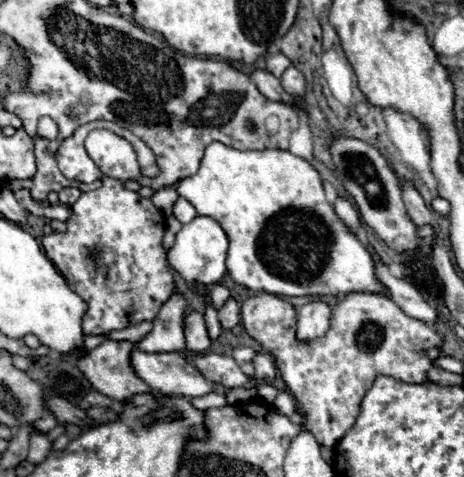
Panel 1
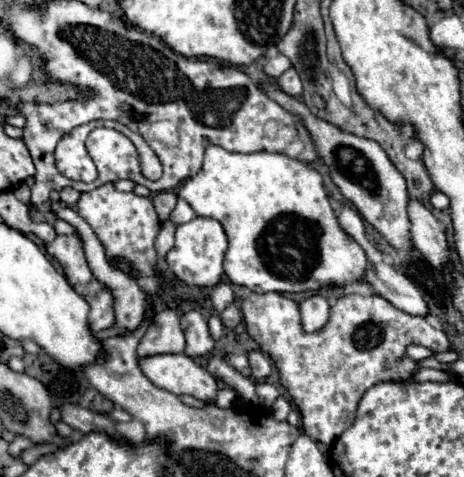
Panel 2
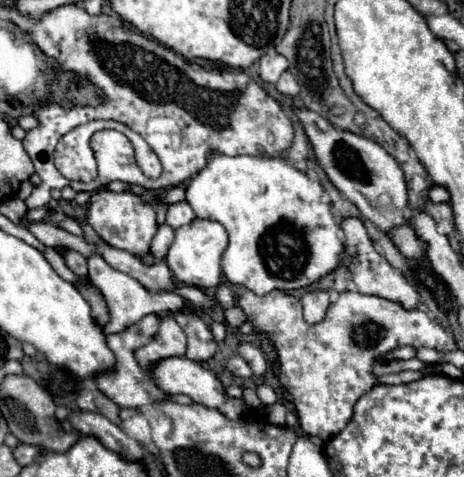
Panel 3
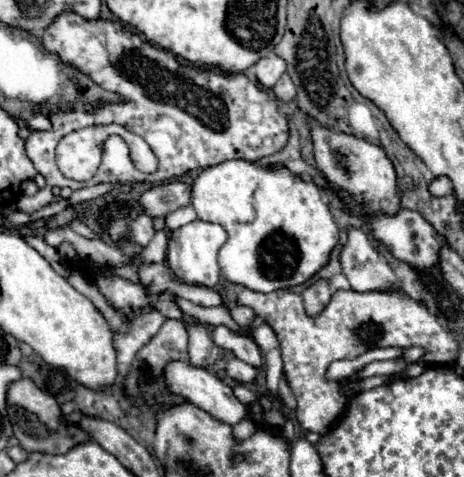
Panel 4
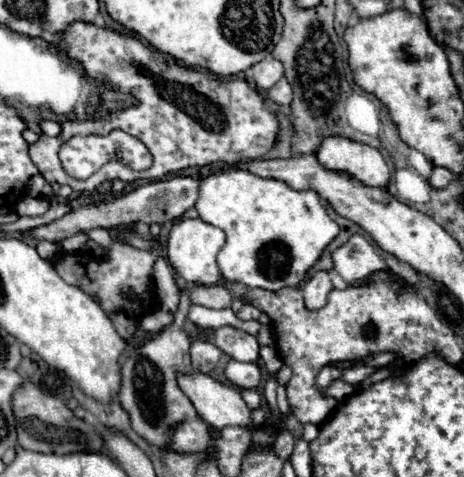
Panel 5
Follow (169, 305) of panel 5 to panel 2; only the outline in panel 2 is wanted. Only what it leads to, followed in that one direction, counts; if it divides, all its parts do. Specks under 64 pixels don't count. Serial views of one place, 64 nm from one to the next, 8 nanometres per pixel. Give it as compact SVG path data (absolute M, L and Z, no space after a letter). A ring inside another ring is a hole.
M190 310L182 314L182 330L186 334L186 354L188 356L208 356L214 348L214 340L208 332L208 324L200 312Z

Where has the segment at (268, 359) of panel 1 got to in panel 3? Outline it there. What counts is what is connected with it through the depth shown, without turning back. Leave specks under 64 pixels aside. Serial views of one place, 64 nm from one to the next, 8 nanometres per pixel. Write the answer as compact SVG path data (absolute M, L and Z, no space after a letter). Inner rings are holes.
M242 344L240 346L240 356L250 364L254 376L264 376L266 374L266 370L268 370L268 358L266 358L266 354L258 346Z

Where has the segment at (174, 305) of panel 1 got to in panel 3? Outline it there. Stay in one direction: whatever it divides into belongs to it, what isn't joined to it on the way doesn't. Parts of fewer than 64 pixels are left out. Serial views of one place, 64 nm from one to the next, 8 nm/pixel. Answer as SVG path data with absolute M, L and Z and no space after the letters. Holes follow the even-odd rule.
M164 316L154 338L136 350L136 360L146 372L150 372L154 362L168 356L184 356L184 352L186 352L186 334L178 326L174 316Z

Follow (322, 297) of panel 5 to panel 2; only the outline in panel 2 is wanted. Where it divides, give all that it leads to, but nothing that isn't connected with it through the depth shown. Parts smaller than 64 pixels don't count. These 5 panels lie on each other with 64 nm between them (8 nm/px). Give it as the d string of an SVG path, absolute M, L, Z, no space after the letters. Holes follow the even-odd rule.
M316 294L300 302L300 314L302 314L302 328L304 332L318 332L326 326L330 316L330 304L324 296Z

